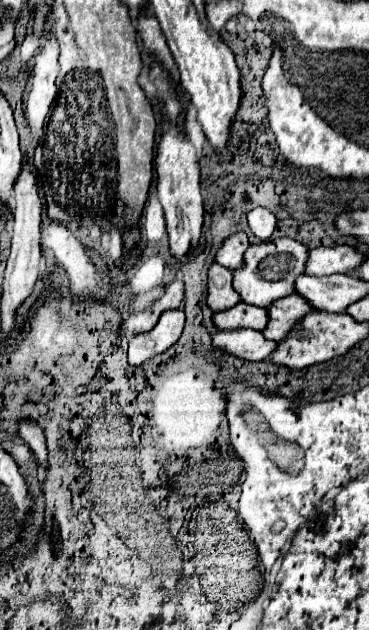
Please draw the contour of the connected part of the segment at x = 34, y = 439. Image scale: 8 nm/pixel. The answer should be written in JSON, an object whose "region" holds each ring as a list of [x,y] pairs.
{"region":[[[22,420],[20,422],[20,438],[32,448],[38,464],[46,466],[46,456],[48,456],[48,450],[46,450],[46,438],[44,438],[44,432],[30,420]]]}

